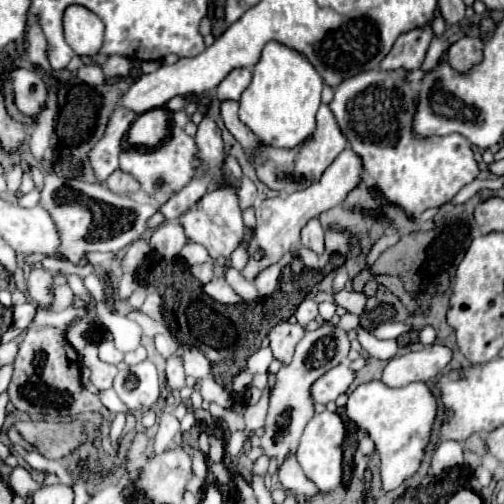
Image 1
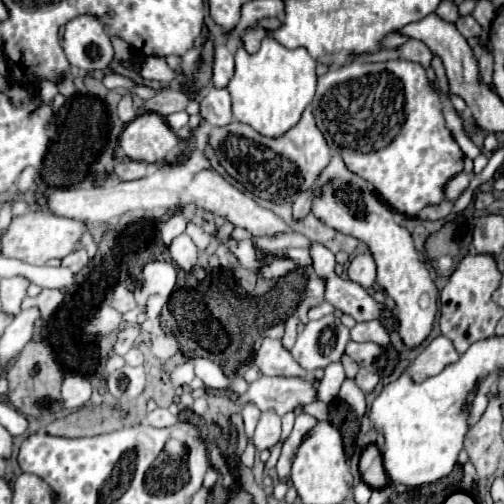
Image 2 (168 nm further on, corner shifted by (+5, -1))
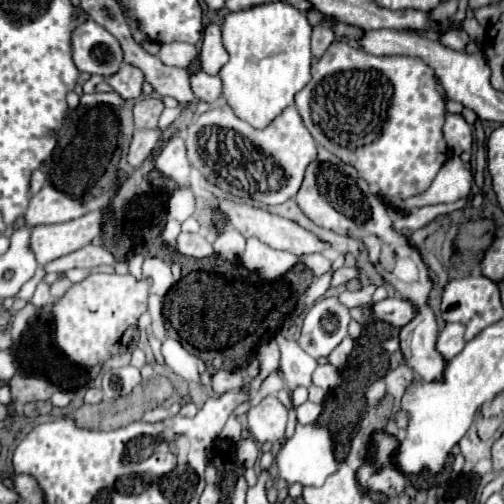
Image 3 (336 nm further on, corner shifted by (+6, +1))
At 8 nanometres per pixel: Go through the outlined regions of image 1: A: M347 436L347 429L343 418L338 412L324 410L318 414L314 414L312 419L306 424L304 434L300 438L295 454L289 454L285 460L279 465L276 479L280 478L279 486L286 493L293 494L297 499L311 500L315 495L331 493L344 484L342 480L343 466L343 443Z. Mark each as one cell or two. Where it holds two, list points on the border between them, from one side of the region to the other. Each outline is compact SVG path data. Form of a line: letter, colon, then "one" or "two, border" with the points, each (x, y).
A: two, border (295, 454), (303, 473), (319, 494)

